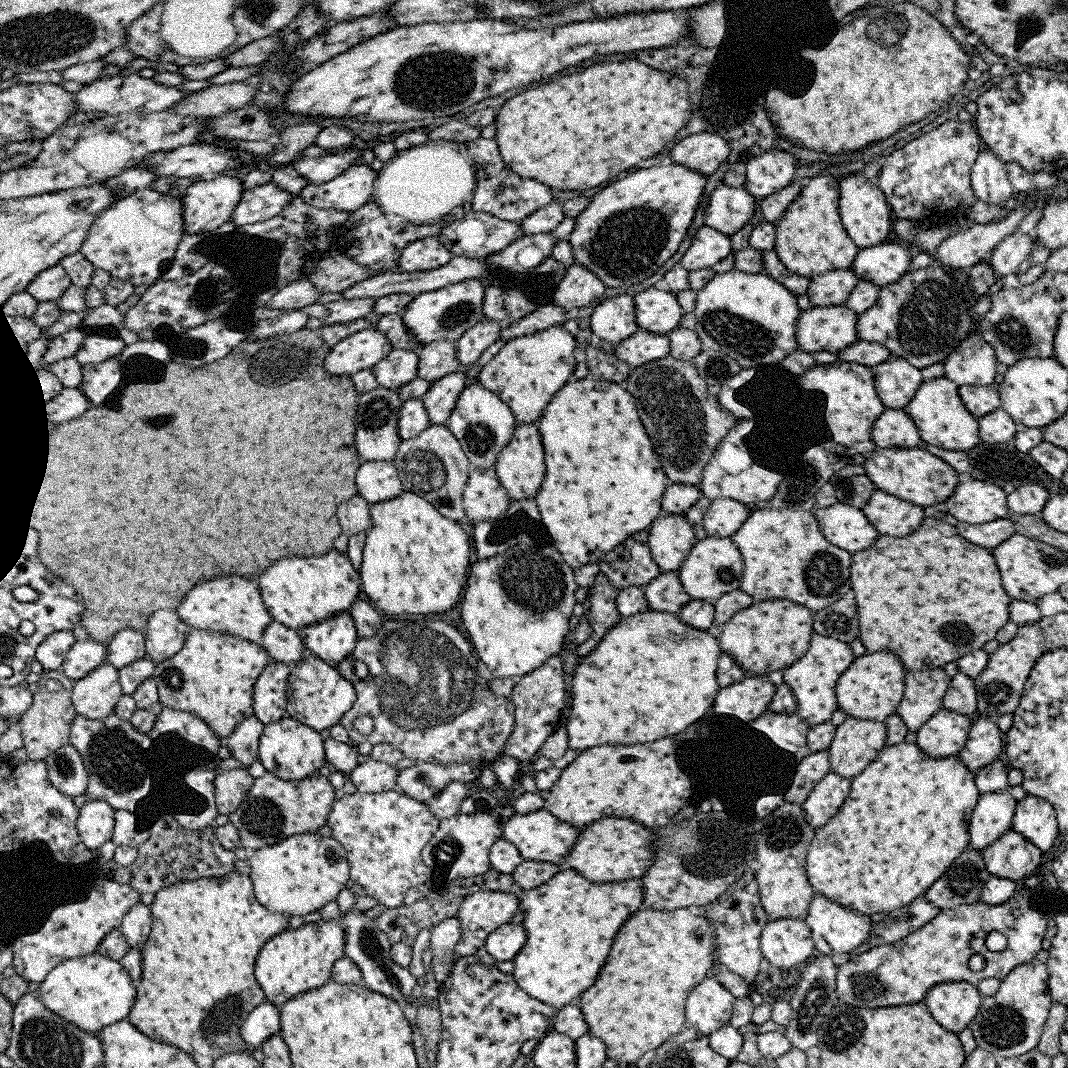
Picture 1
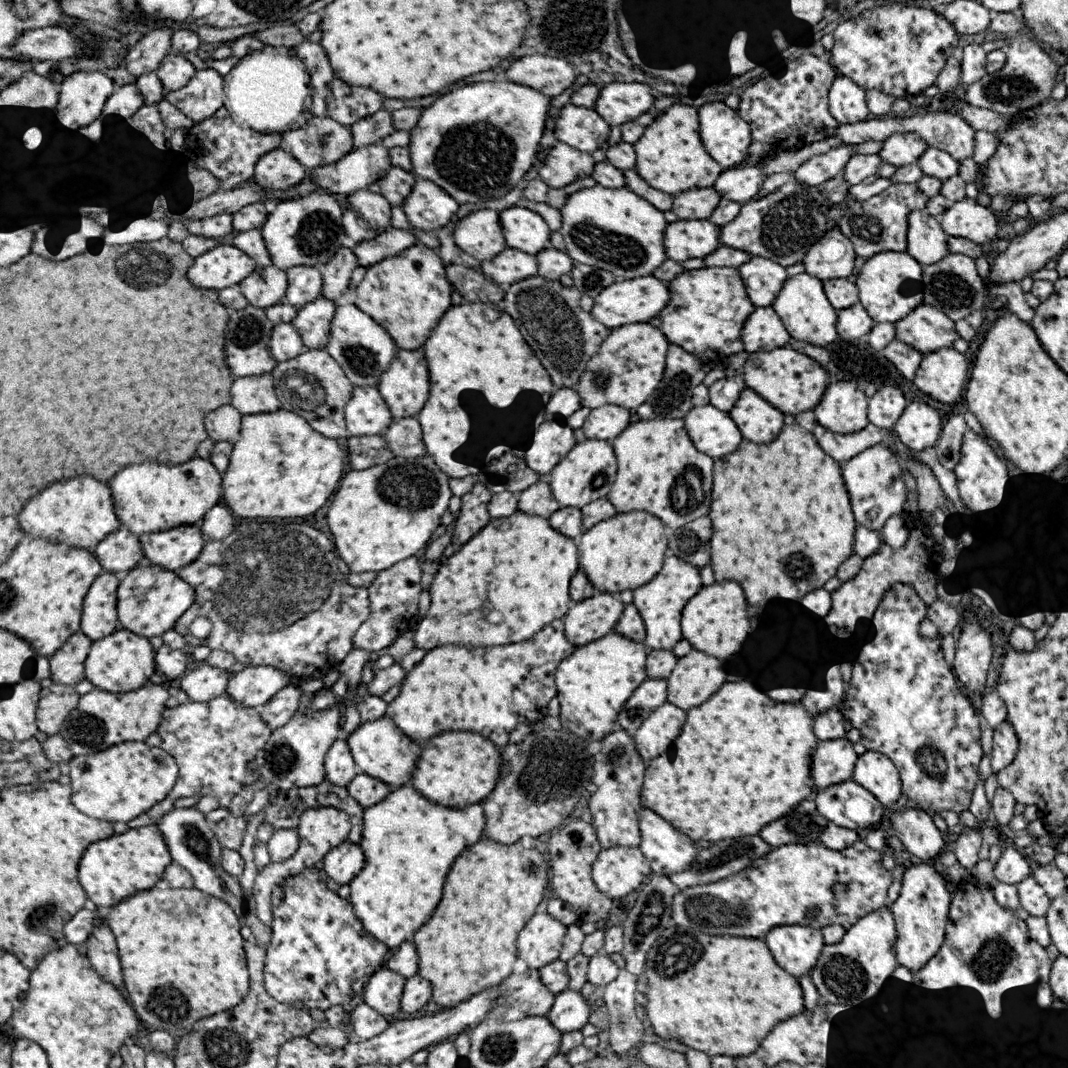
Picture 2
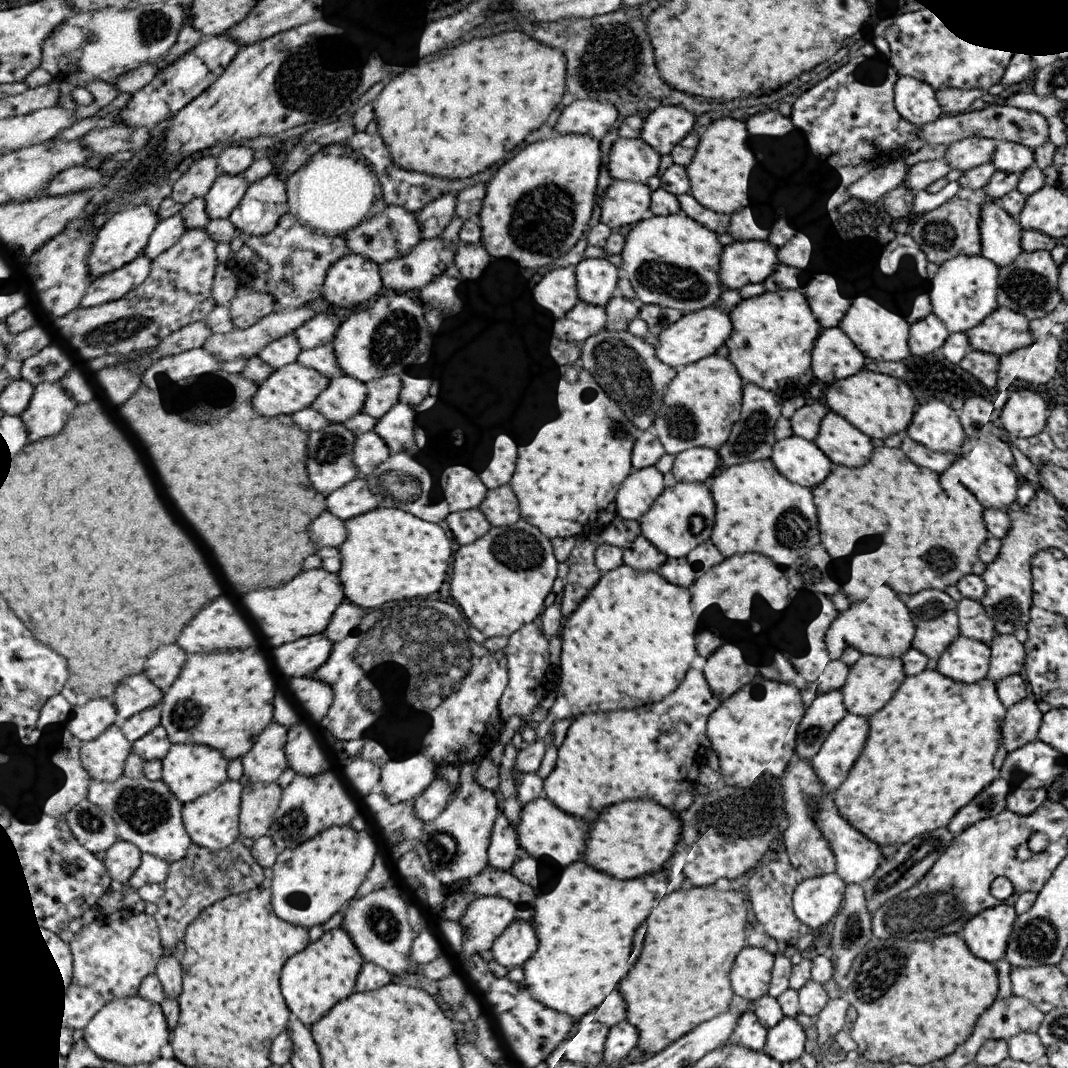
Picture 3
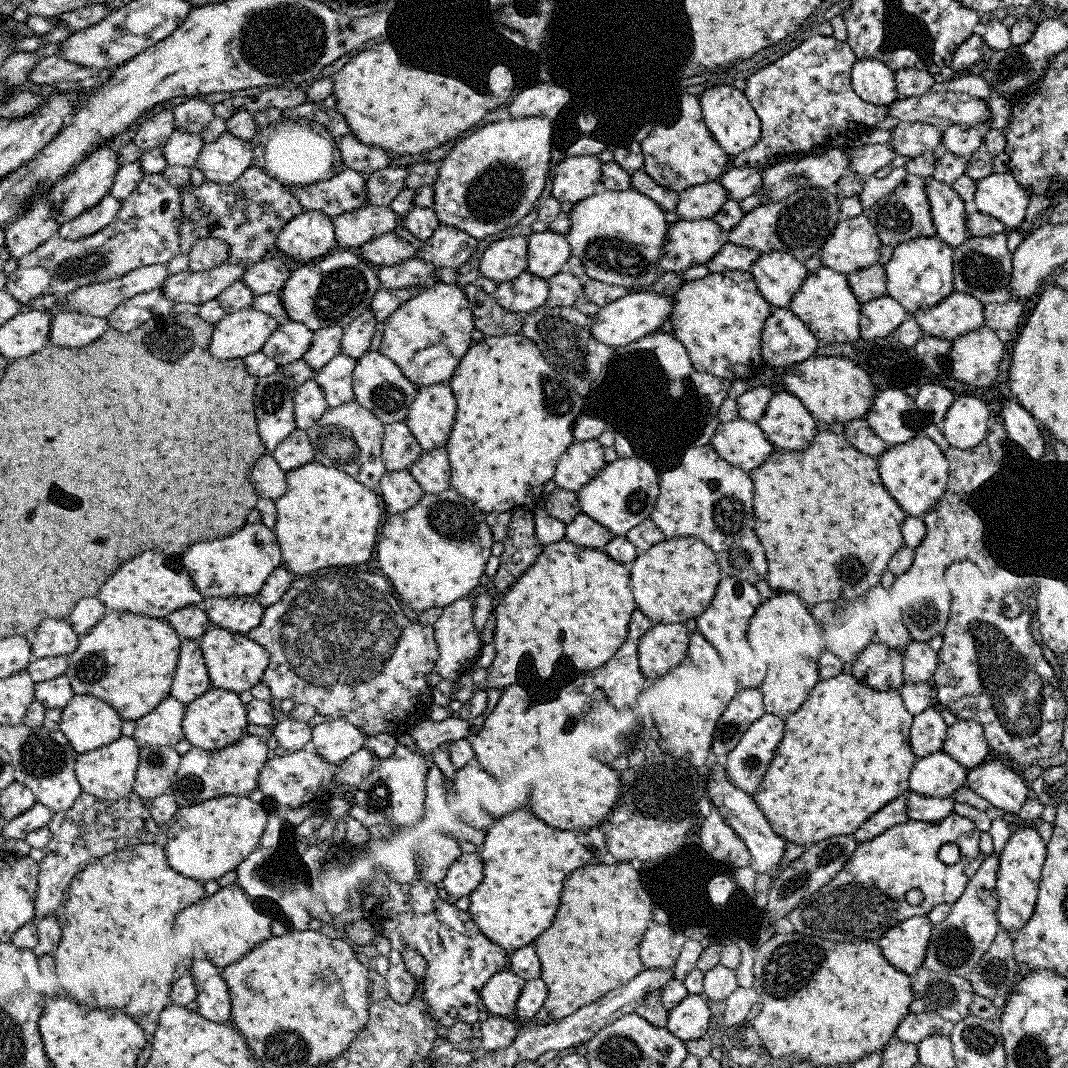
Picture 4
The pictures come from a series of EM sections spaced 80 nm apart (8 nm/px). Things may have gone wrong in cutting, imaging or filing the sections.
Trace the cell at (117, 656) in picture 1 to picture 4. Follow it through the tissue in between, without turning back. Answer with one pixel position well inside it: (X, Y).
(57, 638)

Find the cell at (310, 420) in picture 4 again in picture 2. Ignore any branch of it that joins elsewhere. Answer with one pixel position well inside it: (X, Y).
(287, 343)

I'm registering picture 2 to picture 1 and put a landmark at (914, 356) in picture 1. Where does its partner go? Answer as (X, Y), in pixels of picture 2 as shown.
(782, 256)

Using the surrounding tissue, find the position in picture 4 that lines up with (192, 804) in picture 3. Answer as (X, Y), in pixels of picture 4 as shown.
(87, 754)

